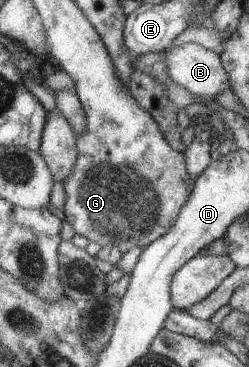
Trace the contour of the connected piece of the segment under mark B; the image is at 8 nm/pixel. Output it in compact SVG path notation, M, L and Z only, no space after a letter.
M186 42L175 48L170 45L166 51L165 62L170 77L190 93L198 95L198 97L215 99L218 93L231 90L231 77L223 66L221 54L206 49L202 44L196 42Z

